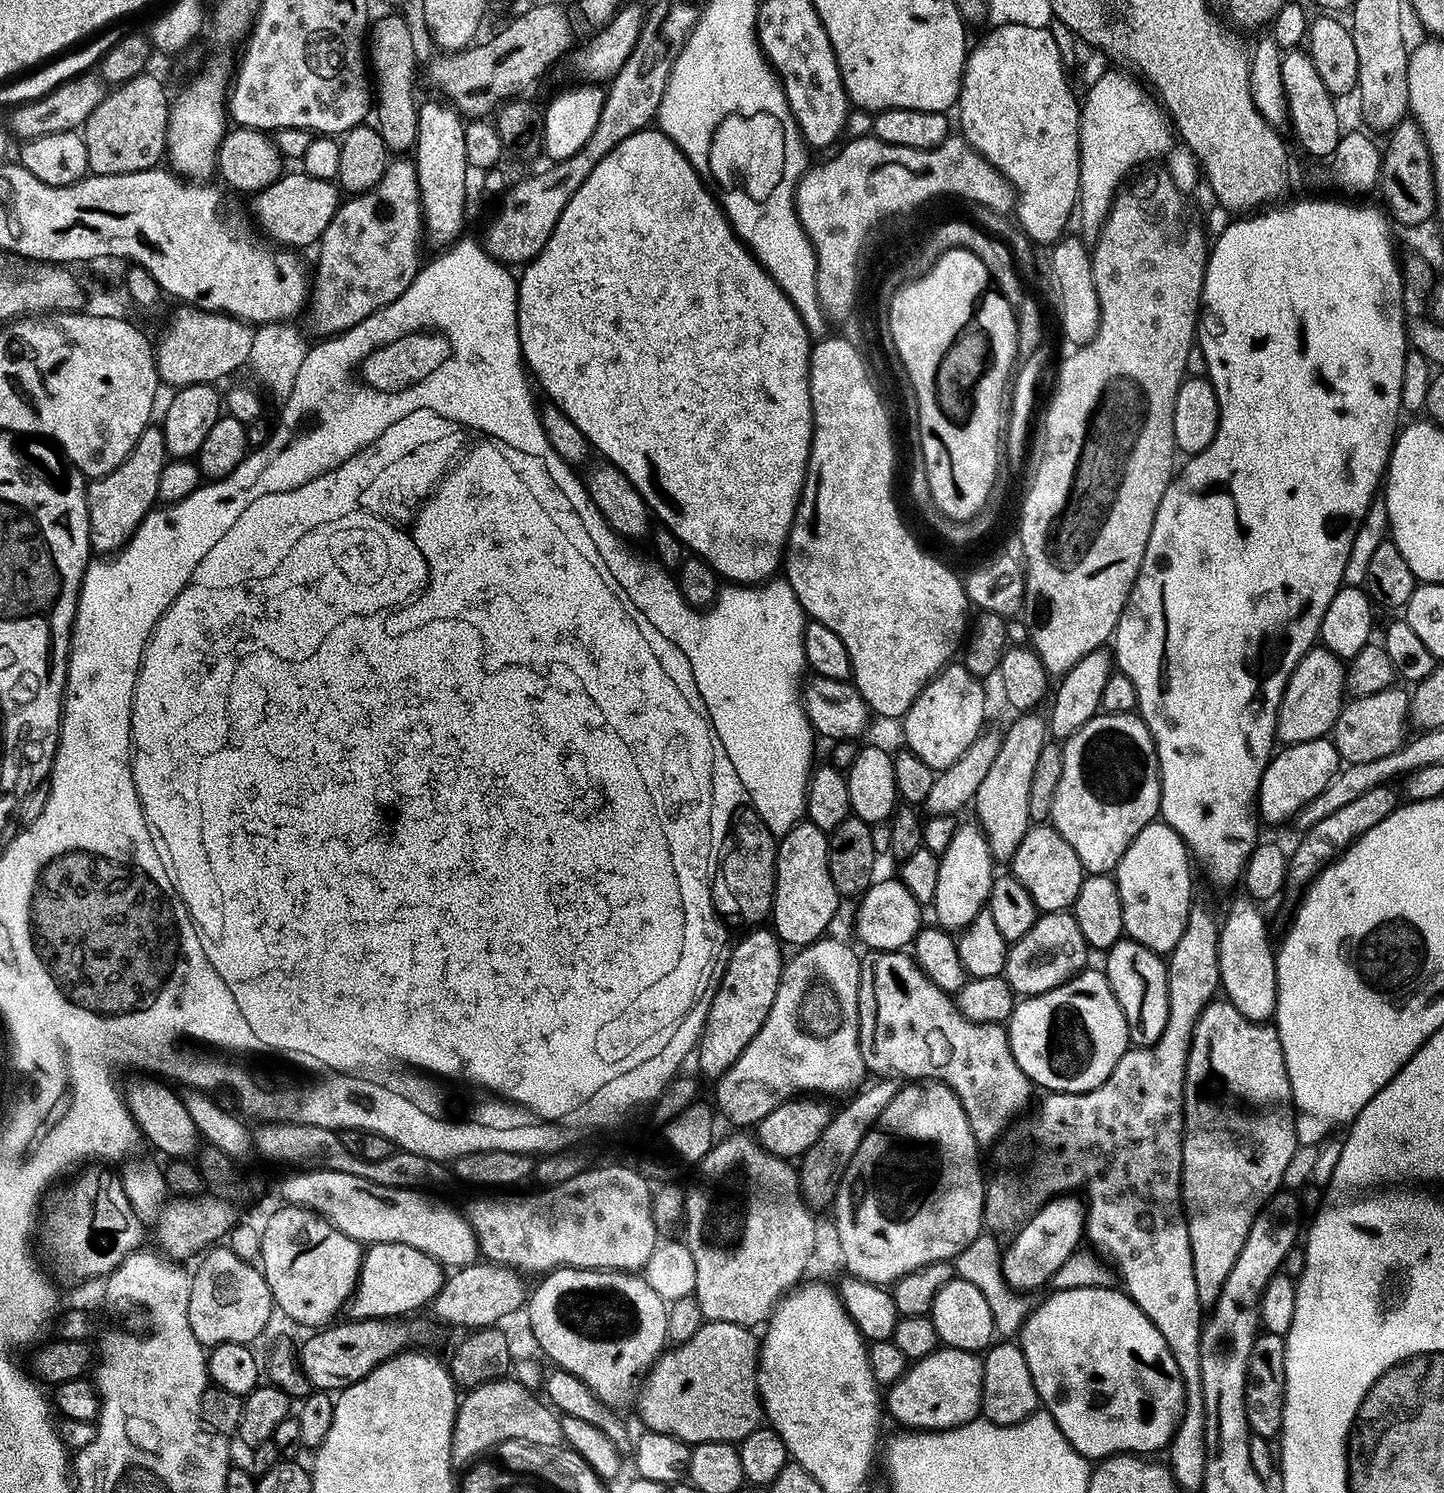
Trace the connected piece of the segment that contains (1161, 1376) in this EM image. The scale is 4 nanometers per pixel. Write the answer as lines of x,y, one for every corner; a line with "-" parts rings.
1074,1288
1062,1291
1053,1291
1044,1301
1037,1303
1032,1312
1025,1319
1019,1330
1018,1343
1022,1354
1026,1354
1026,1366
1030,1366
1030,1378
1034,1378
1034,1386
1040,1395
1040,1404
1054,1418
1058,1430
1082,1454
1089,1462
1099,1462
1105,1456
1119,1456
1121,1454
1152,1454
1167,1449
1172,1442
1172,1435
1180,1425
1180,1419
1184,1417
1184,1379
1178,1370
1178,1362
1174,1362
1174,1354
1170,1346
1166,1346
1166,1338
1150,1322
1150,1318
1140,1307
1128,1297
1127,1292
1117,1288

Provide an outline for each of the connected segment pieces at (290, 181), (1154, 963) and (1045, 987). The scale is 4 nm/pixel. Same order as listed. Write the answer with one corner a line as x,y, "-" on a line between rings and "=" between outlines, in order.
304,170
290,172
281,175
270,187
255,193
252,212
273,245
301,250
307,244
315,245
324,235
326,226
330,226
341,206
342,192
331,180
308,176
=
1121,938
1113,948
1107,949
1105,956
1108,957
1102,963
1102,971
1114,990
1114,998
1118,998
1118,1006
1122,1006
1129,1041
1138,1048
1157,1044
1168,1021
1168,965
1165,957
1127,938
=
1071,911
1045,912
1037,915
1034,926
1008,949
1002,976
1020,998
1046,994
1089,967
1090,949
1075,915

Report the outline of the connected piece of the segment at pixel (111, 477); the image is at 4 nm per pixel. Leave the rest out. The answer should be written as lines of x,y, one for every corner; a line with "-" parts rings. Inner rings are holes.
149,426
130,450
130,454
110,474
97,476
87,485
88,529
90,530
91,551
96,554
115,554
127,544
138,530
138,526
157,507
160,495
158,482
162,470
170,457
165,446
164,431
158,426

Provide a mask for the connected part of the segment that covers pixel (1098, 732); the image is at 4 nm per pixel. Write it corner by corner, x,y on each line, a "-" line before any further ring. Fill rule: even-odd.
1097,714
1063,741
1062,778
1050,805
1050,824
1074,848
1088,874
1108,874
1126,854
1126,846
1138,838
1138,830
1160,816
1160,763
1150,730
1139,715

